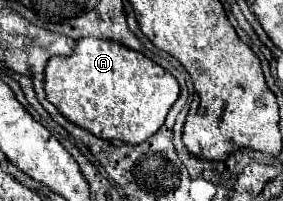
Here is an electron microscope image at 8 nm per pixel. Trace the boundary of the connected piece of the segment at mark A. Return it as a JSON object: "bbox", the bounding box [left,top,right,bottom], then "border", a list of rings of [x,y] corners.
{"bbox":[44,37,180,143],"border":[[[82,37],[72,55],[52,57],[44,69],[48,101],[72,123],[100,139],[142,143],[156,133],[180,95],[176,77],[152,59],[114,41]]]}

